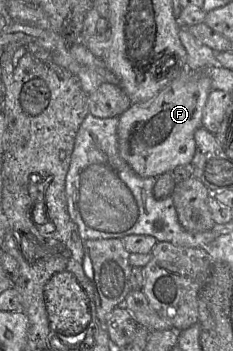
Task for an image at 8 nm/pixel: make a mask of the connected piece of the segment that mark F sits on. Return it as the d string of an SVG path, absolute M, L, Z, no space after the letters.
M186 71L146 102L132 103L118 117L117 137L120 156L140 177L158 177L180 165L190 165L196 150L195 131L201 127L202 114L212 91L205 71Z

